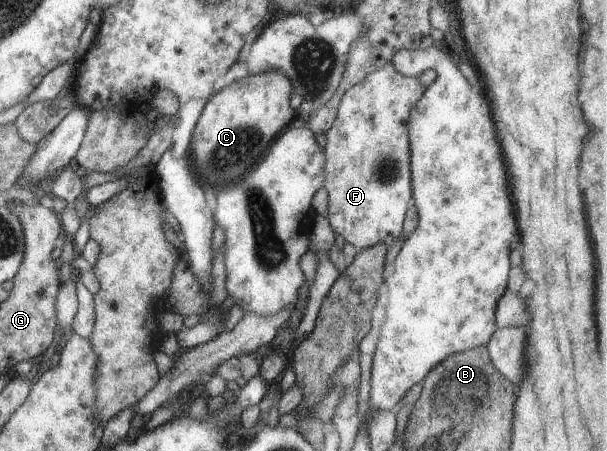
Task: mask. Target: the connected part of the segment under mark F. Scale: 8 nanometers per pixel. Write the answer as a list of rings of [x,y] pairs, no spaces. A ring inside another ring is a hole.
[[[390,62],[385,67],[379,68],[374,72],[371,72],[362,79],[361,83],[355,84],[352,88],[346,91],[346,94],[342,97],[337,108],[337,117],[334,124],[330,127],[330,130],[326,131],[326,146],[325,150],[325,179],[324,188],[329,194],[329,205],[328,205],[328,220],[334,231],[338,232],[340,236],[344,237],[346,243],[352,244],[358,248],[359,251],[365,248],[374,246],[375,244],[385,244],[387,248],[390,248],[400,236],[403,234],[402,224],[404,222],[404,216],[408,212],[408,208],[414,204],[413,196],[411,193],[411,172],[409,167],[410,158],[410,145],[409,145],[409,116],[412,110],[413,104],[416,104],[426,87],[420,84],[418,77],[407,77],[401,73],[398,73],[393,64]]]

